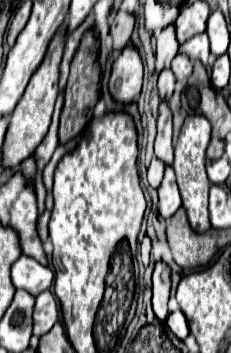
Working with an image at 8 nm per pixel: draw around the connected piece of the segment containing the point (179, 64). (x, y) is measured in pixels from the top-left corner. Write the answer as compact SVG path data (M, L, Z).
M176 55L174 61L172 61L172 71L176 75L176 85L186 85L186 79L190 77L192 73L192 63L186 55Z

